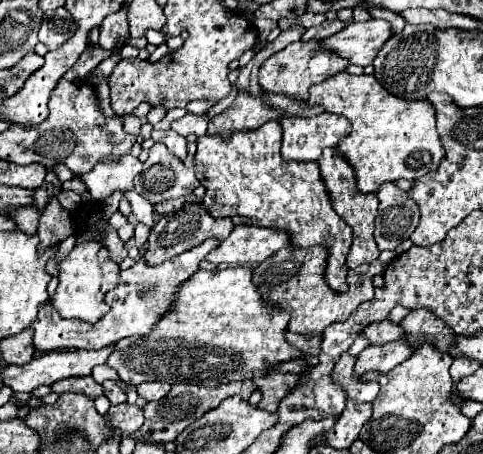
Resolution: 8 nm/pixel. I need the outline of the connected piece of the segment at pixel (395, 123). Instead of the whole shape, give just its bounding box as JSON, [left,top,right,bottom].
[307,71,443,193]

